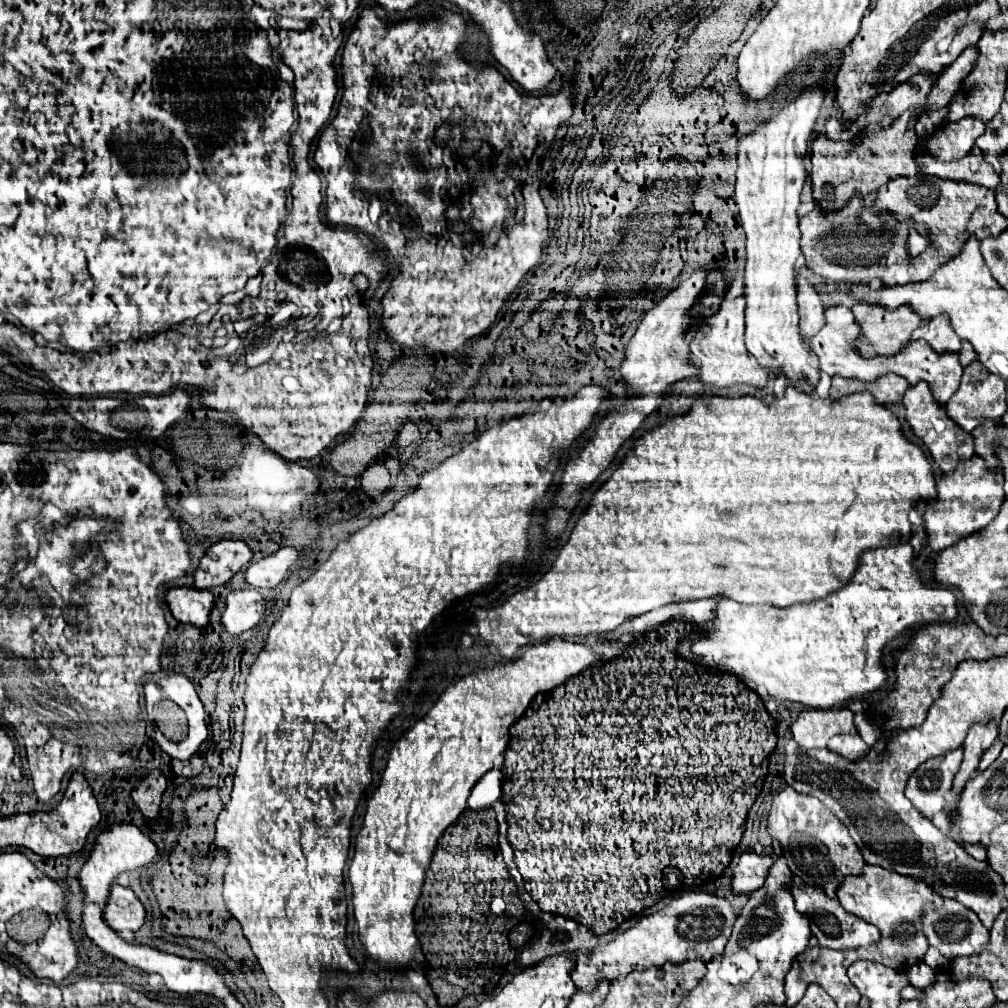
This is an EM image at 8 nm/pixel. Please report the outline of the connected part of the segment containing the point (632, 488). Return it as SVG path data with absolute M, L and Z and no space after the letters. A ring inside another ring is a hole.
M787 387L785 395L781 399L775 399L771 407L767 407L761 399L749 395L737 399L703 399L695 399L695 405L687 415L667 417L661 427L647 431L635 441L633 451L627 453L621 467L593 495L591 507L579 517L575 529L571 531L569 543L559 549L557 561L553 561L549 571L543 573L539 581L519 589L513 595L507 595L507 599L501 599L495 607L476 607L476 615L470 623L477 626L481 639L485 639L487 643L493 641L499 653L511 659L521 647L529 643L545 641L551 637L585 637L599 631L609 633L621 623L625 623L629 617L643 615L659 605L673 601L693 601L729 595L729 599L737 603L771 603L777 607L787 607L793 603L821 599L841 589L841 585L845 585L849 577L853 577L853 571L857 569L857 559L865 549L909 542L912 533L909 531L911 523L907 521L907 513L915 507L915 501L907 497L911 495L911 491L917 491L917 497L935 495L935 479L931 473L931 465L923 455L921 447L907 441L907 437L901 433L897 417L887 407L873 403L873 397L869 393L853 393L841 397L839 401L827 403L815 393L803 393L795 387ZM703 399L709 399L711 407L705 407Z

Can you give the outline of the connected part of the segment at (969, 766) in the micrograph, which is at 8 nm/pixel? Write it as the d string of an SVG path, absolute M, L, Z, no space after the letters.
M989 719L989 723L979 725L973 723L973 727L967 733L967 739L963 743L963 763L955 775L953 781L953 789L949 791L949 795L945 795L945 815L949 815L949 811L953 809L953 805L957 805L957 795L961 795L961 787L965 787L965 783L975 775L975 767L981 759L981 755L993 745L993 741L999 735L999 723L995 719Z

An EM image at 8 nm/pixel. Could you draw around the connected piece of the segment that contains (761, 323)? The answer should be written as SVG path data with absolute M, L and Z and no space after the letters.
M813 87L799 93L797 99L787 101L771 121L763 123L755 133L739 139L737 147L737 185L735 185L735 203L739 205L741 227L747 235L747 265L745 265L745 343L749 353L757 363L771 371L781 373L789 381L807 381L817 385L821 373L811 365L811 353L807 343L799 335L799 317L797 317L797 299L795 299L795 261L801 255L799 249L799 227L797 227L797 207L801 187L805 183L805 161L811 143L811 133L819 107L823 103L825 89Z

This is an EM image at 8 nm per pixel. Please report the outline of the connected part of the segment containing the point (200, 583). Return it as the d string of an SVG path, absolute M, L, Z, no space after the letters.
M219 541L207 549L195 569L195 587L213 589L227 583L243 565L249 565L253 553L243 541Z

